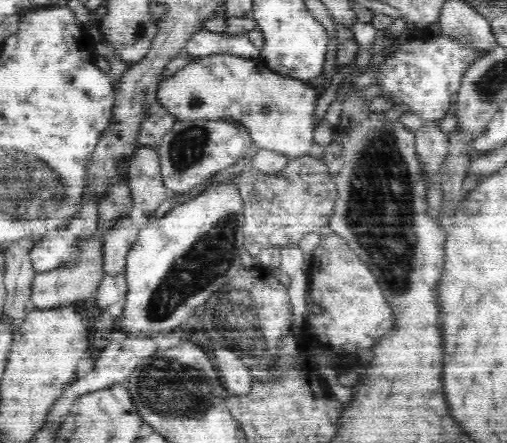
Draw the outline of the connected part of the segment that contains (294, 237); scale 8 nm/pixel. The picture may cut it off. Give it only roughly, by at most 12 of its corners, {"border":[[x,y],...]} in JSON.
{"border":[[323,159],[278,175],[245,169],[244,248],[298,244],[328,225],[337,186]]}

